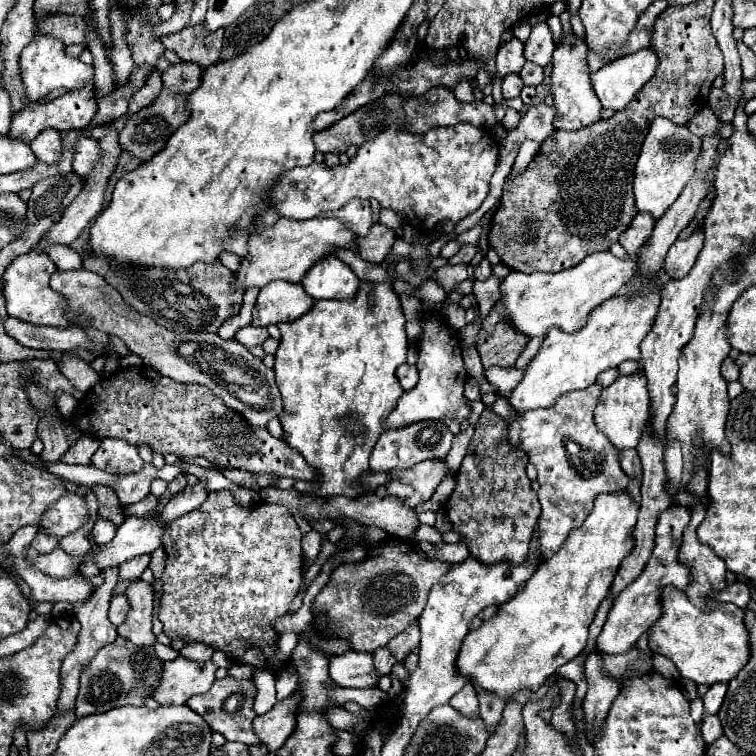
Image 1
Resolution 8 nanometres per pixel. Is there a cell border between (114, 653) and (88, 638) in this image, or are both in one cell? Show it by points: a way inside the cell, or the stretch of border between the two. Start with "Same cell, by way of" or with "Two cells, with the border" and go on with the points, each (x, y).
Two cells, with the border (74, 709), (83, 668), (89, 665), (89, 662), (91, 662), (95, 654), (103, 646), (115, 643), (118, 636)

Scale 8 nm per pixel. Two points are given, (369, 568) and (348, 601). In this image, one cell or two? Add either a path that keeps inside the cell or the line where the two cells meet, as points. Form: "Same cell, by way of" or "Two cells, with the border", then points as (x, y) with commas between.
Same cell, by way of (358, 584)

